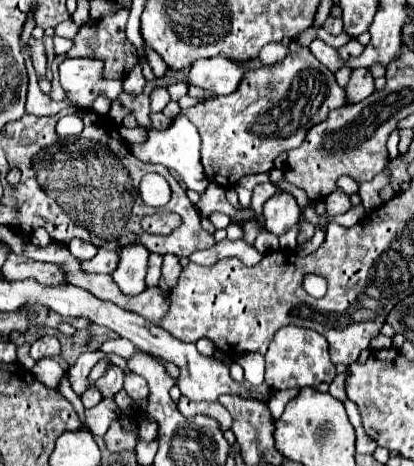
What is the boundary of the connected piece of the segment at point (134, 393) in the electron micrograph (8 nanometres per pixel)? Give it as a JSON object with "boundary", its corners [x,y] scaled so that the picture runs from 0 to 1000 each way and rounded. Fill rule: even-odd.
{"boundary":[[[304,803],[300,815],[300,837],[309,841],[309,850],[329,863],[329,858],[353,858],[357,854],[357,828],[353,815],[333,803]]]}

